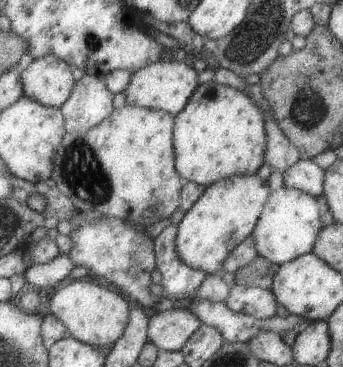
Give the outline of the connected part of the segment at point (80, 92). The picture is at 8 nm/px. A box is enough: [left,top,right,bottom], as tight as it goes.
[61,74,114,132]

